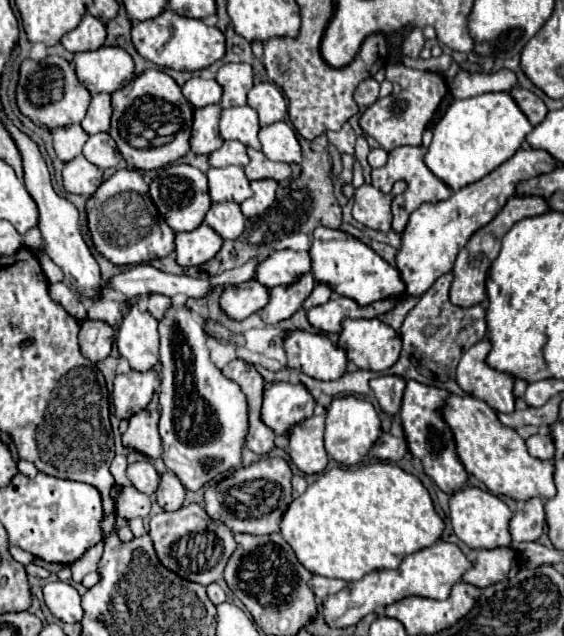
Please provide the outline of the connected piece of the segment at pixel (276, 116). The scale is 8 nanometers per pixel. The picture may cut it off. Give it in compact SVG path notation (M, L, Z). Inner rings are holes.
M256 83L248 91L248 105L258 113L262 127L282 121L286 115L284 95L272 83Z

